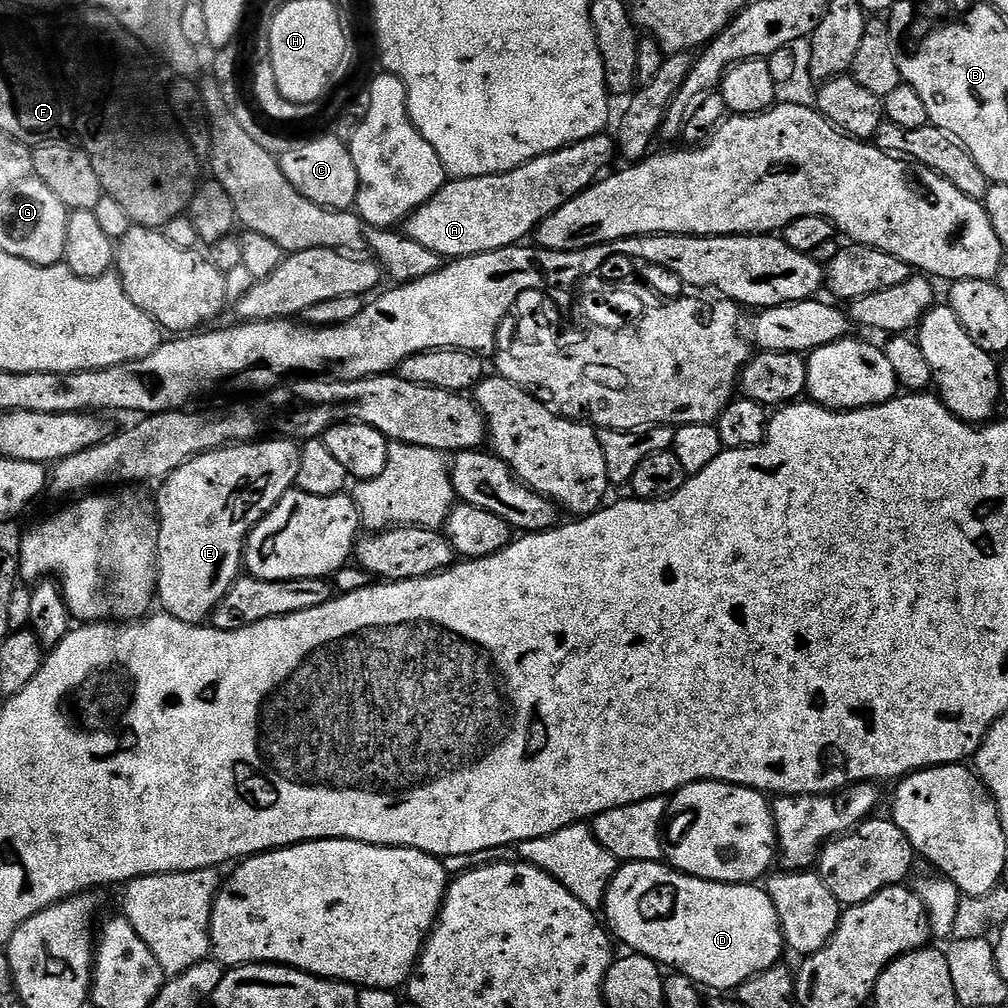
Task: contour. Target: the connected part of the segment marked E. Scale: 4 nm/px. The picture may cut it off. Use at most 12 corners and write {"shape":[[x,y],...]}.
{"shape":[[300,444],[203,452],[159,485],[156,596],[203,625]]}

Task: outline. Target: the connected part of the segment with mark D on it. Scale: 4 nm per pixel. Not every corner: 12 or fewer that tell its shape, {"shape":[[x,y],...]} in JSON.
{"shape":[[621,863],[602,916],[625,949],[736,989],[781,963],[763,887]]}

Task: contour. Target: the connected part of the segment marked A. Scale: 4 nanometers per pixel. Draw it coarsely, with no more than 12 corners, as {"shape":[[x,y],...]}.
{"shape":[[601,134],[449,179],[402,231],[442,258],[515,248],[617,159]]}

